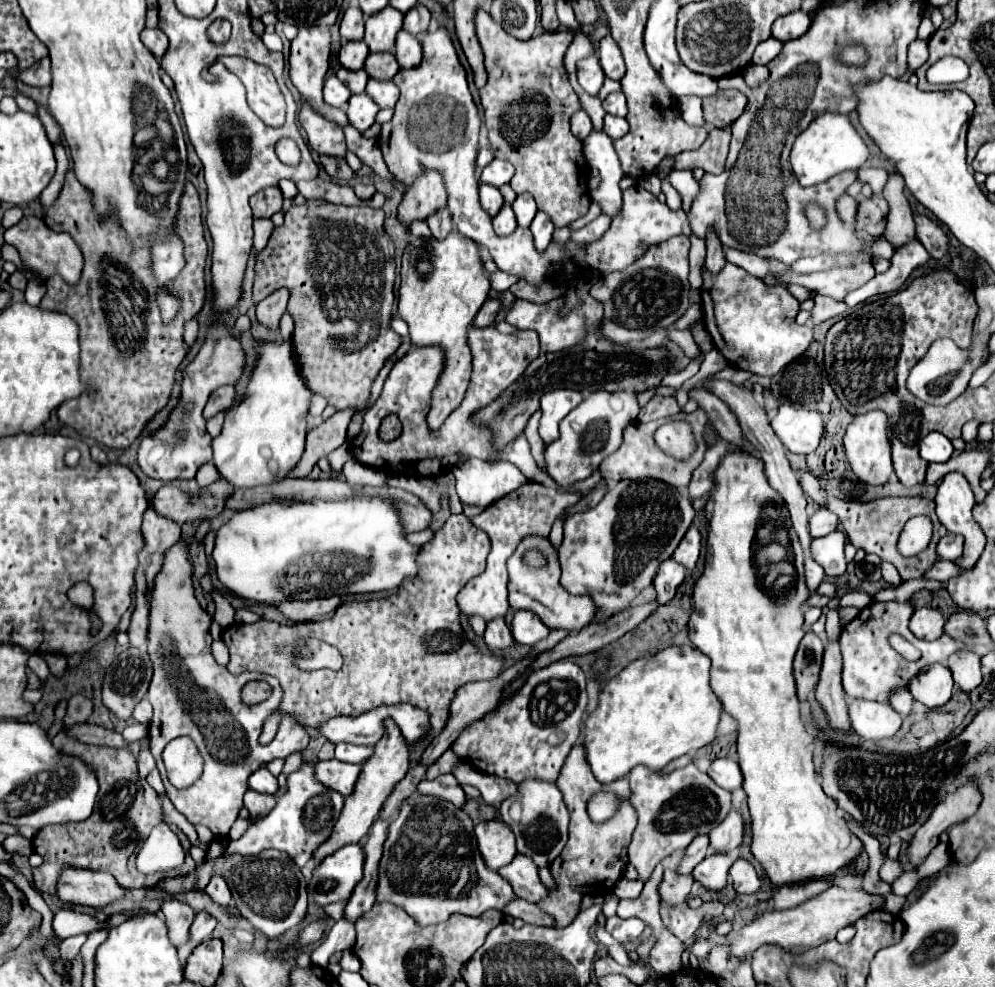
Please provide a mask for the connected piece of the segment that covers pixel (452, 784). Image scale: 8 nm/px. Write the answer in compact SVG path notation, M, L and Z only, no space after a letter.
M441 774L435 780L423 780L417 786L417 792L421 792L421 794L435 794L439 798L447 798L449 802L457 804L459 808L463 808L465 802L467 802L467 796L465 796L461 784L455 782L455 778L451 774Z

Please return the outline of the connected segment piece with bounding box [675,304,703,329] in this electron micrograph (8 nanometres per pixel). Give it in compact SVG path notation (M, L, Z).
M692 304L691 307L687 309L684 315L675 322L677 328L686 329L692 323L698 321L702 318L702 306L700 304Z

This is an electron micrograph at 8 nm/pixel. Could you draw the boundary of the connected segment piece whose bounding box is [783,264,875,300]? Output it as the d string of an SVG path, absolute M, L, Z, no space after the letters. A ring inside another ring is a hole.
M859 264L851 270L829 270L829 272L807 274L807 276L789 272L783 276L783 280L789 284L801 284L817 294L825 294L835 300L843 300L843 296L847 296L851 290L863 286L873 276L875 276L875 270L871 264Z

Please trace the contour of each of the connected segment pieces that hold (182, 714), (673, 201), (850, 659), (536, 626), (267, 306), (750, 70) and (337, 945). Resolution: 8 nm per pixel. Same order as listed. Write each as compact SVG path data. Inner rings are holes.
M179 540L165 552L163 566L157 572L155 584L151 588L147 632L147 654L153 662L153 680L149 684L147 698L155 710L149 724L151 754L155 756L167 796L175 808L179 808L179 812L185 814L191 824L203 824L215 836L227 836L231 824L239 816L239 808L243 806L243 794L247 790L247 778L251 772L261 768L261 764L271 762L273 758L287 758L297 750L305 750L309 744L309 734L305 726L295 720L295 716L283 714L279 734L267 746L257 742L263 722L281 704L283 690L279 680L259 672L243 672L233 676L225 666L219 666L211 654L209 626L211 618L199 606L193 594L193 564L189 562L189 546L187 542ZM249 680L269 682L273 686L271 698L255 706L243 704L241 688ZM177 736L189 736L205 758L201 778L187 790L175 790L175 786L169 784L161 760L163 746Z
M663 180L663 192L667 194L667 204L669 204L673 210L679 210L679 208L681 208L681 194L675 192L675 188L671 186L669 180Z
M871 602L867 608L859 612L855 620L843 626L843 632L839 636L839 646L843 654L843 688L849 696L887 702L889 692L895 688L907 688L911 678L917 676L923 670L923 666L931 662L947 662L949 654L957 650L969 650L965 644L953 640L947 634L943 634L935 642L925 642L915 638L909 630L911 614L913 608L907 602ZM891 634L901 634L907 642L917 646L921 650L921 658L915 662L905 660L897 650L891 648L889 644Z
M515 610L515 616L511 620L511 632L515 642L533 646L539 640L547 638L549 628L531 610Z
M287 288L275 290L273 294L269 294L265 300L261 300L257 304L257 320L263 326L267 326L269 330L277 330L279 328L279 320L285 314L287 300L289 300Z
M749 64L745 70L743 70L743 76L745 76L745 84L749 88L757 88L757 84L765 82L769 71L767 66L755 66L755 64Z
M341 918L339 922L333 924L333 928L327 932L327 936L323 938L323 942L313 950L311 960L315 966L323 966L327 968L329 964L329 956L333 952L343 952L352 949L356 942L356 931L353 924L349 924L345 918Z

